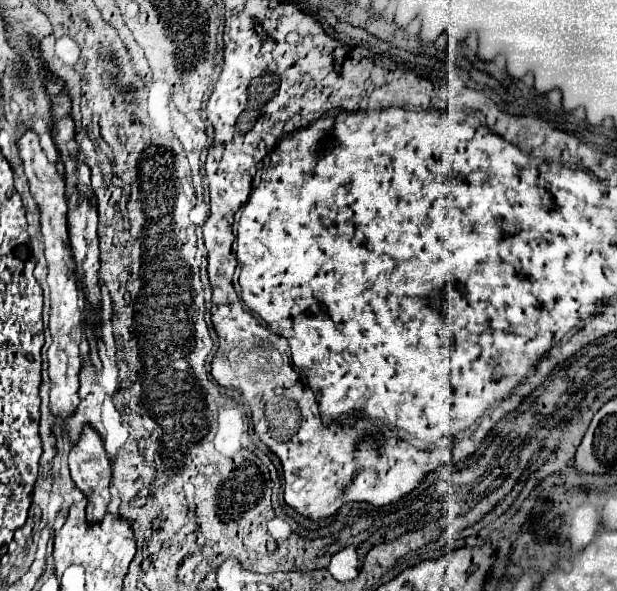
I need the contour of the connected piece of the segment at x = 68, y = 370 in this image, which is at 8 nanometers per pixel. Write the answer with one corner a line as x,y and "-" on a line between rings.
25,123
19,125
21,137
17,139
19,157
23,161
23,169
29,181
31,195
41,209
41,233
45,241
45,257
47,257
47,285
51,289
51,315
49,315
49,331
51,331
51,347
47,351
49,361
49,409
53,413
53,427
65,425
65,421
77,411
79,405
79,373
81,373
81,357
79,357
79,343
83,339
83,313
77,305
77,277
75,277
75,261
69,247
67,235
67,201
65,201
65,181
57,173
55,163
51,163
45,151
39,145
39,135
27,127

